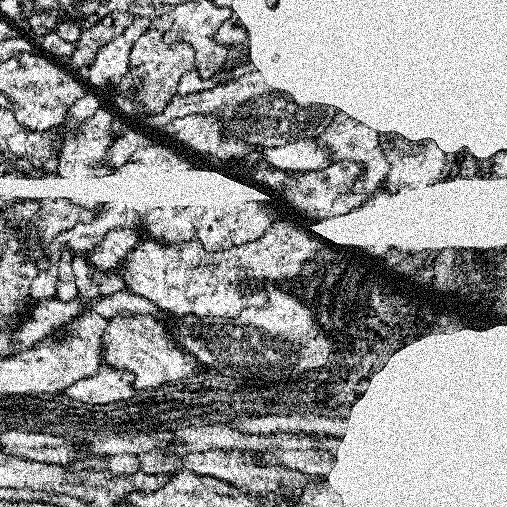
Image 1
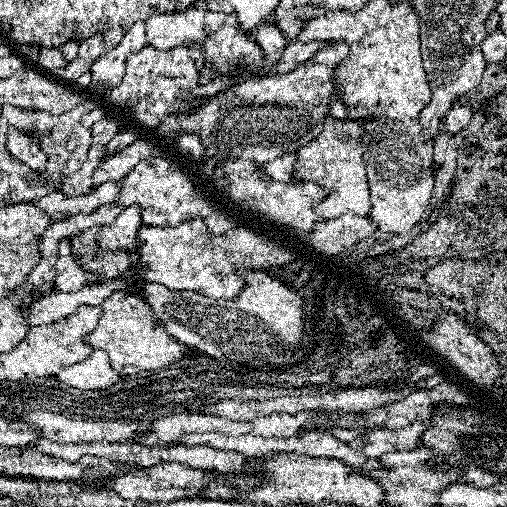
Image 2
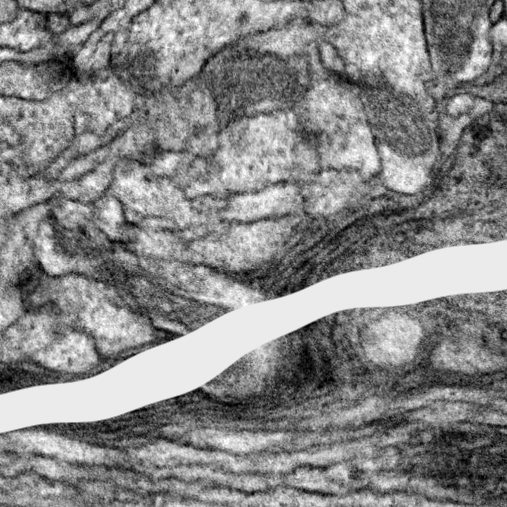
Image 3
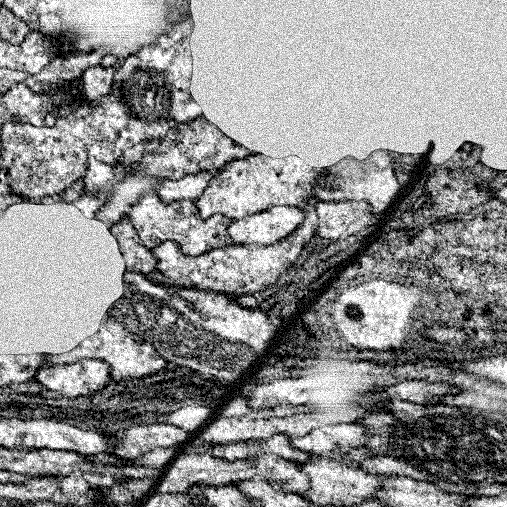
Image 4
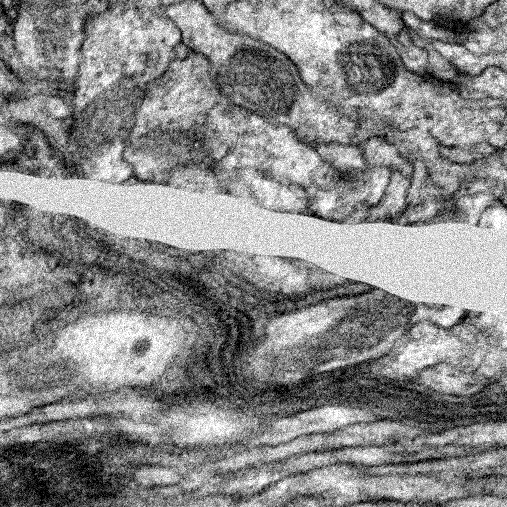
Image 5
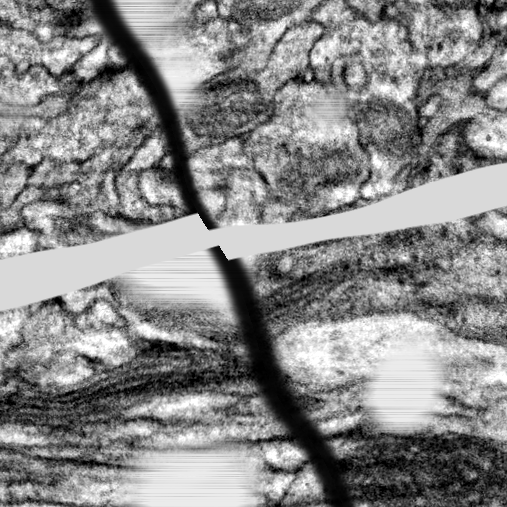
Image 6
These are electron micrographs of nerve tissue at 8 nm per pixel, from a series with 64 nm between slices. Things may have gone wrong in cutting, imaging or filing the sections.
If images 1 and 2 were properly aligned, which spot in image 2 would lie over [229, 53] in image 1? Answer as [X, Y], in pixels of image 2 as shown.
[226, 61]

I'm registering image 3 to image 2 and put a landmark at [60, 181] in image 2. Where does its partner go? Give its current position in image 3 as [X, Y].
[43, 164]

